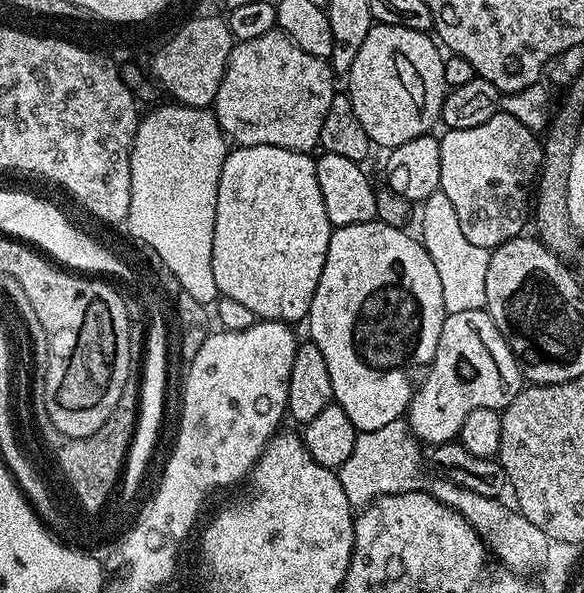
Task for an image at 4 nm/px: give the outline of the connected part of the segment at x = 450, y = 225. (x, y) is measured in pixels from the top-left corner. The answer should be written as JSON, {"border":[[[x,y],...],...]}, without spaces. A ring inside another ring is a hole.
{"border":[[[439,191],[431,193],[422,202],[420,213],[419,240],[424,242],[430,259],[434,259],[434,267],[438,270],[438,280],[442,282],[442,303],[445,314],[458,311],[474,311],[486,306],[486,267],[490,263],[490,252],[482,247],[474,247],[474,243],[466,240],[466,234],[458,223],[458,215],[454,212],[454,203],[446,199]]]}

